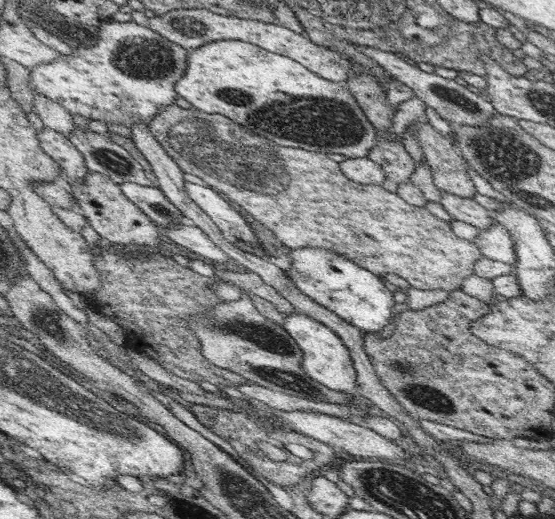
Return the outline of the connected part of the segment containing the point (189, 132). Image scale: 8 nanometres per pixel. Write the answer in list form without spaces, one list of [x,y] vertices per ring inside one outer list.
[[[161,107],[148,127],[183,171],[201,177],[217,192],[225,193],[229,201],[241,205],[241,209],[269,228],[286,247],[327,249],[375,275],[395,274],[403,278],[406,285],[419,290],[450,293],[459,290],[463,279],[474,273],[475,262],[484,257],[474,241],[458,237],[449,222],[436,217],[422,205],[415,207],[399,193],[389,192],[381,185],[351,181],[343,175],[340,165],[325,154],[276,145],[265,137],[257,137],[251,129],[241,127],[225,115],[199,109]]]

